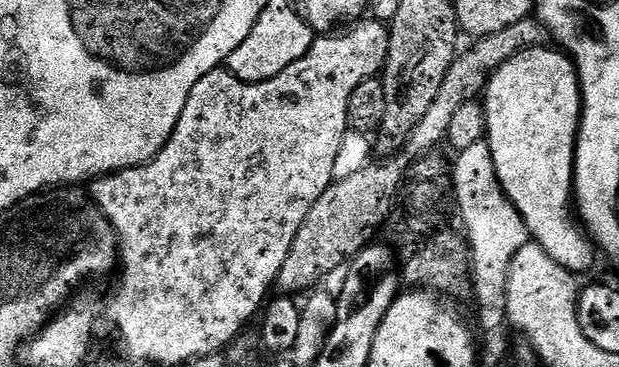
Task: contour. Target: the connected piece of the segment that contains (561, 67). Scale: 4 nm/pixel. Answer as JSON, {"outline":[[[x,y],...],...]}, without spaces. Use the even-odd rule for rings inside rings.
{"outline":[[[540,51],[516,54],[489,77],[487,90],[482,97],[486,142],[492,149],[501,189],[525,221],[529,238],[542,246],[554,263],[566,267],[571,273],[583,275],[595,263],[598,253],[585,230],[574,220],[576,137],[580,133],[582,108],[579,78],[565,56],[562,58],[556,53],[536,52]]]}

